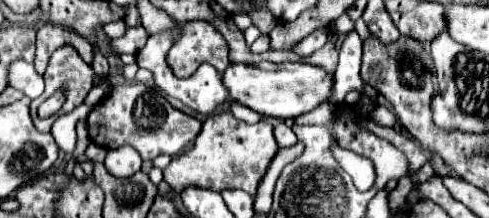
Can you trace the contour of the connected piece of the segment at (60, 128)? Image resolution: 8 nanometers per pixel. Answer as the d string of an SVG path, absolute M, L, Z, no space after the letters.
M81 104L77 106L77 110L73 110L73 114L67 114L67 116L59 116L51 128L51 134L57 142L57 146L65 152L65 154L71 154L73 148L75 148L75 124L77 120L81 118L87 118L91 106L87 104Z

